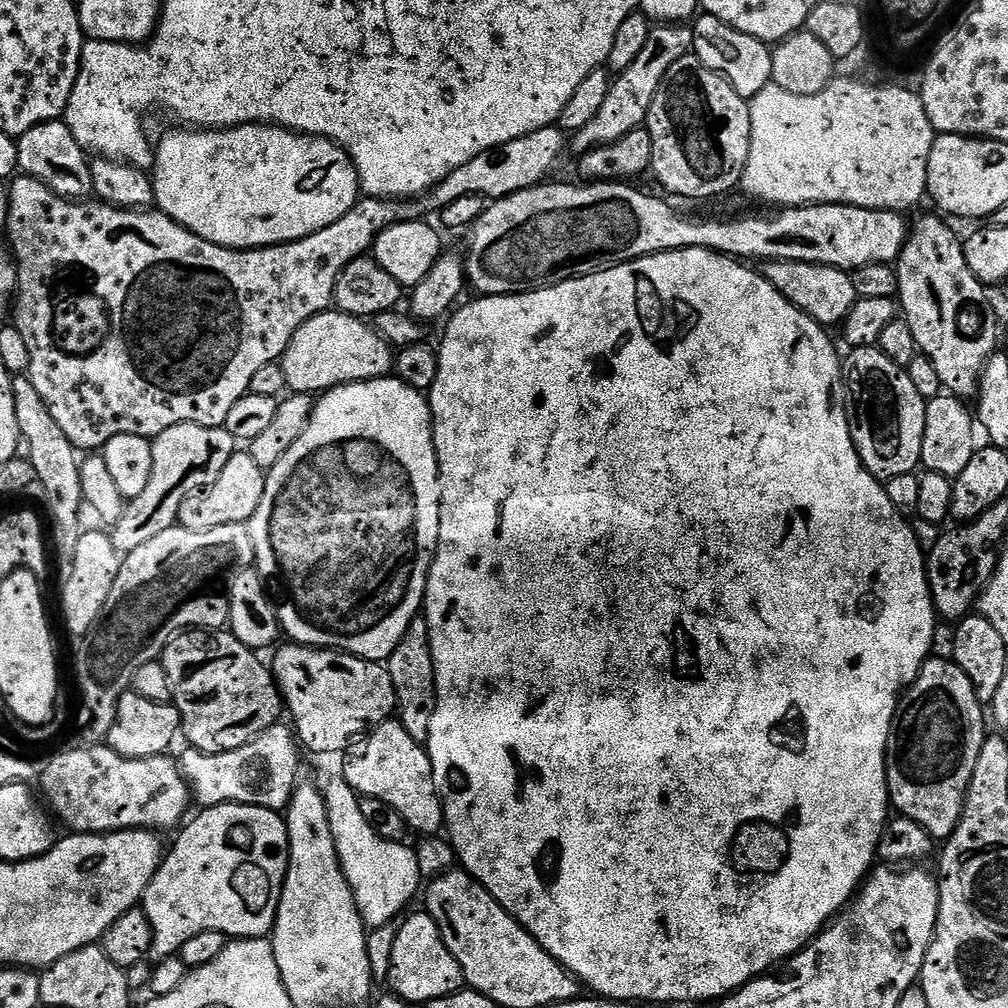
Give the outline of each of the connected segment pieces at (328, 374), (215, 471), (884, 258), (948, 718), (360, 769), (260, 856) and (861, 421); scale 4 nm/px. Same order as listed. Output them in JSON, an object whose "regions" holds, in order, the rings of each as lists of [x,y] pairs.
{"regions":[[[[329,310],[302,322],[279,361],[288,388],[296,394],[323,394],[340,384],[383,380],[393,371],[394,350],[367,319]]],[[[179,424],[158,434],[152,440],[150,482],[146,482],[146,490],[142,490],[138,498],[125,503],[122,518],[111,529],[117,552],[133,552],[138,546],[150,542],[154,534],[162,534],[162,530],[173,527],[178,521],[178,506],[182,506],[191,492],[199,492],[205,484],[212,484],[237,450],[237,440],[223,427]]],[[[545,182],[536,185],[535,188],[527,188],[513,196],[507,196],[504,200],[489,203],[484,212],[476,220],[470,229],[472,237],[468,240],[468,256],[466,255],[466,280],[469,285],[477,288],[477,293],[485,296],[514,296],[517,292],[536,292],[540,288],[550,288],[553,284],[560,284],[563,280],[573,280],[575,276],[588,276],[591,272],[598,272],[617,264],[625,264],[631,260],[637,260],[643,256],[653,256],[656,252],[677,252],[683,248],[708,248],[711,252],[718,252],[721,256],[739,258],[744,262],[767,262],[769,260],[793,260],[794,262],[806,262],[807,264],[825,264],[831,268],[842,268],[851,274],[862,266],[874,266],[875,264],[892,264],[899,260],[900,252],[904,248],[904,242],[908,238],[909,225],[904,225],[904,220],[899,211],[885,210],[882,208],[855,208],[849,204],[814,204],[811,206],[788,206],[783,210],[776,210],[773,216],[740,216],[737,220],[695,220],[692,216],[679,216],[667,199],[659,200],[656,196],[647,196],[639,192],[636,186],[628,182],[609,182],[606,184],[589,184],[587,182],[575,182],[576,184],[552,184]]],[[[939,654],[933,655],[924,663],[922,670],[918,674],[918,678],[909,686],[908,691],[900,697],[900,704],[896,707],[896,716],[892,720],[892,729],[888,735],[886,766],[888,767],[888,795],[890,797],[890,804],[899,815],[909,816],[914,822],[918,822],[918,826],[925,828],[932,836],[933,841],[947,841],[948,837],[954,834],[954,830],[958,826],[960,815],[964,809],[964,799],[970,786],[970,778],[974,774],[974,765],[978,763],[978,753],[982,750],[982,742],[986,735],[984,716],[986,720],[985,705],[981,704],[980,699],[974,694],[974,686],[970,682],[970,678],[966,678],[966,674],[957,666],[955,660],[951,658],[943,660]]],[[[396,718],[385,720],[377,728],[371,729],[364,742],[365,744],[345,762],[344,772],[342,772],[343,780],[360,796],[378,798],[378,802],[386,802],[386,806],[394,806],[394,810],[398,810],[398,814],[406,818],[409,829],[413,833],[420,832],[421,837],[437,835],[445,827],[444,803],[436,793],[434,770],[428,757],[427,747],[414,742],[414,738],[406,734],[406,726],[402,726]]],[[[219,804],[197,813],[196,817],[193,815],[179,829],[181,832],[176,845],[167,849],[154,878],[144,892],[142,907],[146,918],[150,918],[152,927],[150,956],[156,962],[177,955],[180,948],[198,934],[221,932],[226,938],[258,940],[267,937],[276,925],[276,911],[288,873],[290,854],[285,817],[268,808],[249,804]]],[[[879,347],[870,348],[854,348],[847,353],[846,359],[842,364],[842,384],[848,388],[848,400],[846,396],[846,411],[848,413],[848,425],[850,426],[850,434],[852,441],[856,447],[856,452],[860,456],[860,460],[864,463],[866,471],[875,476],[877,480],[886,482],[890,478],[898,478],[898,474],[910,474],[916,472],[921,467],[920,455],[922,454],[922,434],[926,434],[926,397],[918,394],[918,389],[914,387],[914,382],[910,382],[910,374],[907,370],[894,366],[894,362],[890,362],[890,358],[886,358],[886,354],[880,352]]]]}

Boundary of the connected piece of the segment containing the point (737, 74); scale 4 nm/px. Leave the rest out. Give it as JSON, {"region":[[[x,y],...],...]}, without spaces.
{"region":[[[707,14],[697,15],[691,29],[692,52],[706,67],[723,76],[740,96],[756,96],[767,84],[772,83],[772,48],[769,45]]]}

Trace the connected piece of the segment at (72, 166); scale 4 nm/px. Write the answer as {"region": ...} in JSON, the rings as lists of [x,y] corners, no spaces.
{"region":[[[63,119],[35,124],[16,140],[18,168],[25,176],[33,176],[63,200],[84,202],[93,195],[92,166],[86,149],[77,142]]]}

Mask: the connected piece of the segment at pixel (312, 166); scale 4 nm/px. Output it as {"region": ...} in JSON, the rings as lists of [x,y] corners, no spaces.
{"region":[[[243,124],[237,128],[217,128],[215,130],[180,130],[168,132],[154,148],[154,163],[150,169],[150,179],[156,191],[156,204],[159,211],[166,213],[170,219],[178,221],[184,228],[198,234],[204,240],[214,242],[227,248],[268,248],[271,244],[289,244],[306,238],[342,218],[357,200],[361,199],[360,179],[352,159],[340,149],[333,140],[322,136],[305,136],[293,132],[291,128],[282,128],[274,124]]]}

